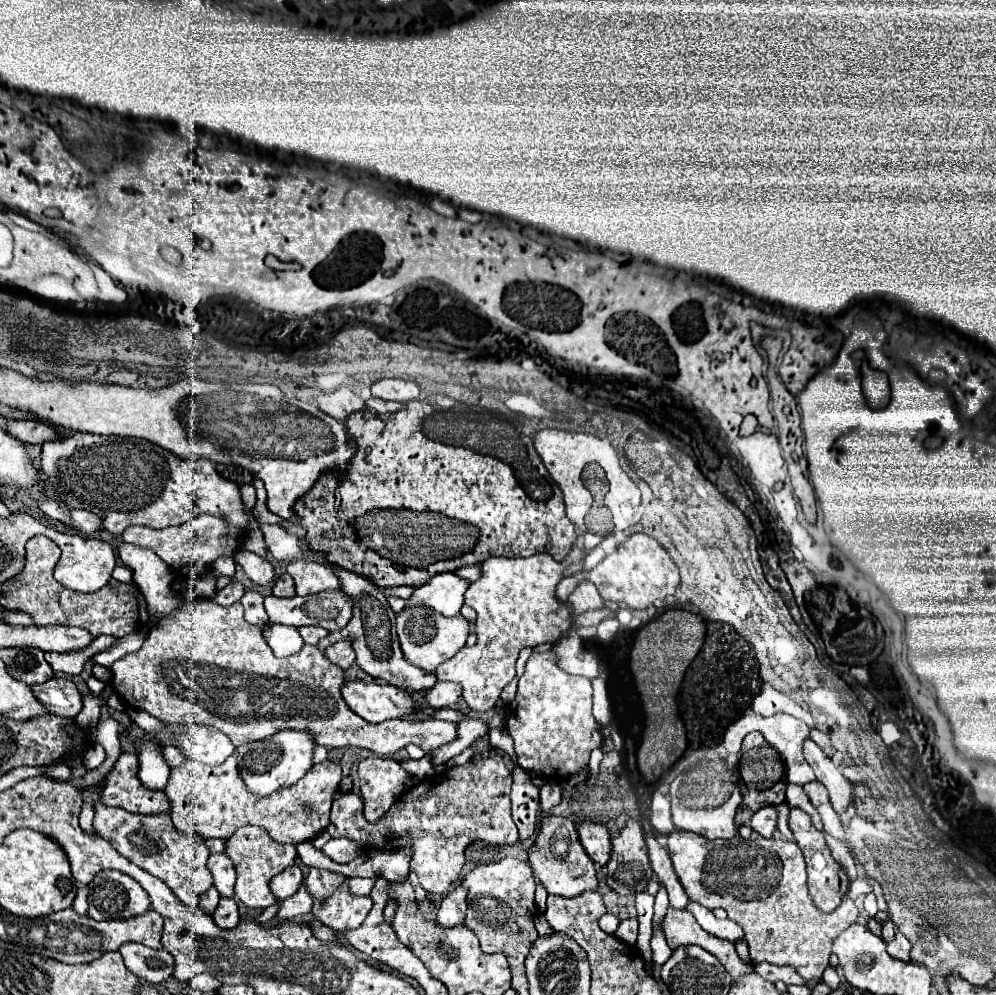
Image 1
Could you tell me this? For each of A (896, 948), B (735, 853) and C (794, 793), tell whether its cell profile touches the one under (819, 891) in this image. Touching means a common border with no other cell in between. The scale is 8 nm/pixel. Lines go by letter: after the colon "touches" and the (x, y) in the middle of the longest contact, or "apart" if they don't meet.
A: apart
B: touches (807, 887)
C: touches (808, 815)

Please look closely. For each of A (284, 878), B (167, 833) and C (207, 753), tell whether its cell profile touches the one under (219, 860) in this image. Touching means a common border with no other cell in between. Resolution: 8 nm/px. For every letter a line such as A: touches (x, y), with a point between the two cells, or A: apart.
A: apart
B: touches (208, 869)
C: apart

